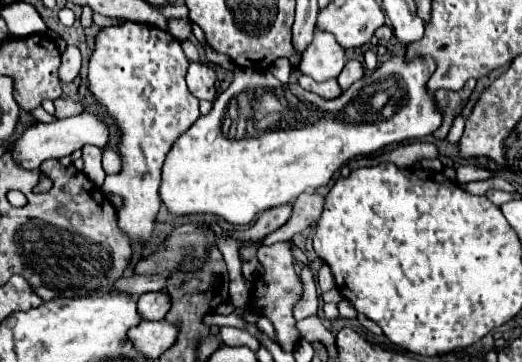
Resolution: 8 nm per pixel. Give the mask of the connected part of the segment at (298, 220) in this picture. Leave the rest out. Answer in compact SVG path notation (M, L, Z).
M317 192L299 196L299 200L293 204L293 214L289 222L279 230L275 230L271 236L263 238L263 244L289 242L297 232L311 232L321 218L323 206L325 206L325 198Z

